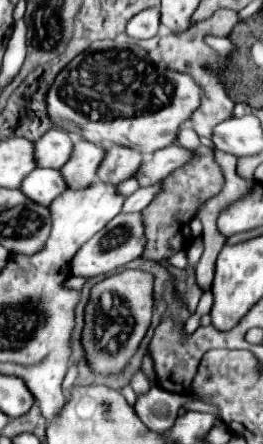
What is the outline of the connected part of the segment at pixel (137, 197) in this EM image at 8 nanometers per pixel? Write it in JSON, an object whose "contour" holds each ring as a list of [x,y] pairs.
{"contour":[[[157,182],[149,188],[139,188],[137,192],[133,192],[123,206],[123,212],[141,212],[145,210],[145,206],[151,202],[151,198],[155,198],[155,194],[159,194],[159,190],[163,188],[163,182]]]}

